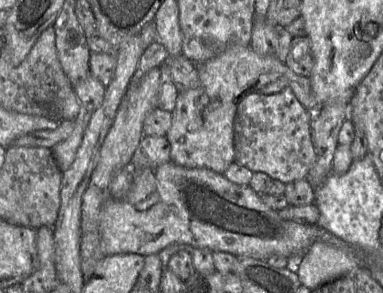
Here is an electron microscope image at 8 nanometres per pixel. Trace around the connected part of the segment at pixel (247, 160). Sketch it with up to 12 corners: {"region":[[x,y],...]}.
{"region":[[288,86],[239,100],[235,162],[285,184],[316,158]]}

